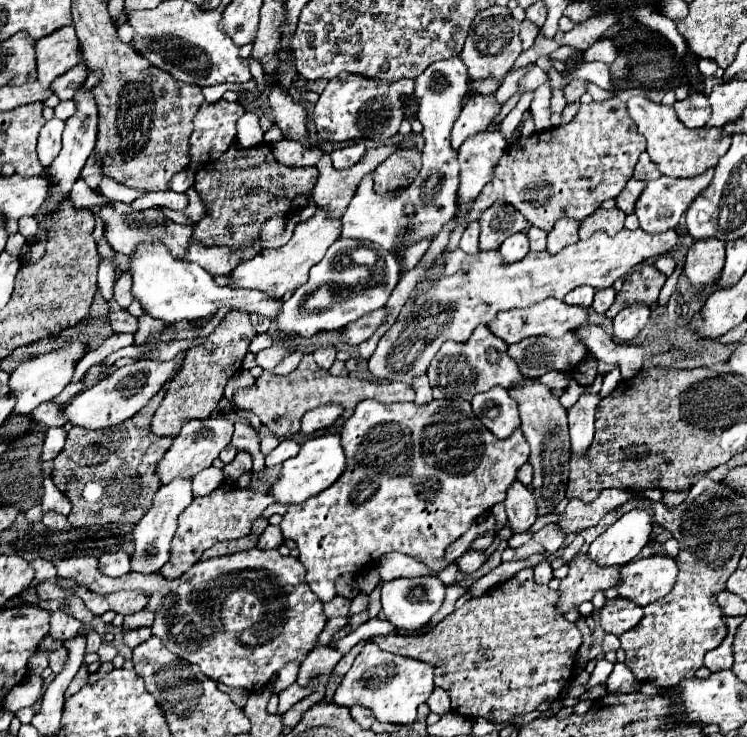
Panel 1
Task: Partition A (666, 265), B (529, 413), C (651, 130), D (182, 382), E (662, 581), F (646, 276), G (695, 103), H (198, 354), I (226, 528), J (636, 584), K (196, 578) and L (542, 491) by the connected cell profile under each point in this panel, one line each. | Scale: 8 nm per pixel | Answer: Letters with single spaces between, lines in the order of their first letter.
A
B L
C
D H
E J
F
G
I
K

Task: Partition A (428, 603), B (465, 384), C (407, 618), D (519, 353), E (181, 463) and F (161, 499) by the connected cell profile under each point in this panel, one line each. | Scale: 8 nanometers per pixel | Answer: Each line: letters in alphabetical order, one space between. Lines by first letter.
A C
B
D
E
F

